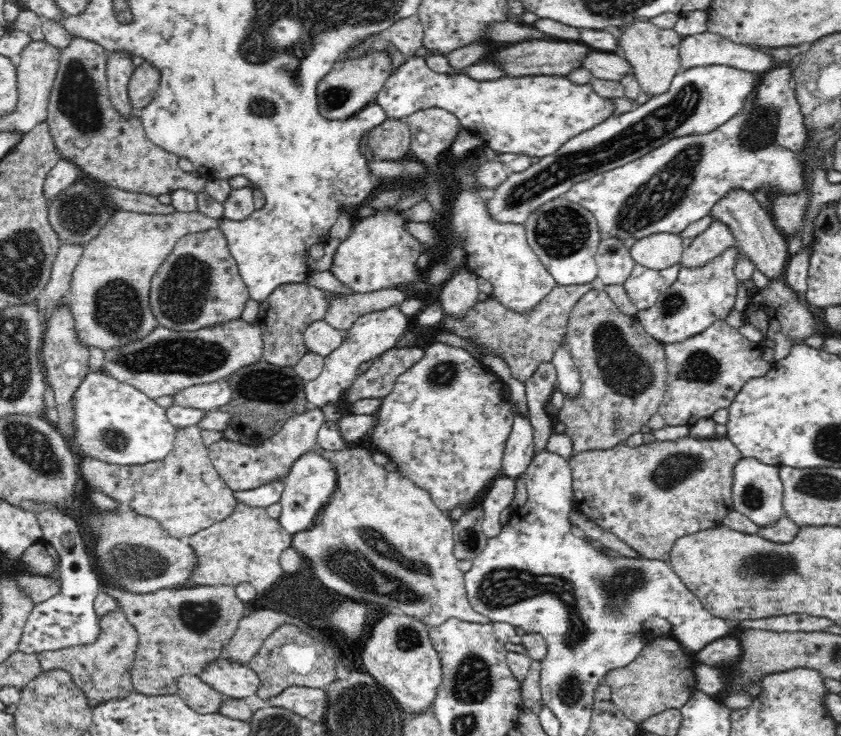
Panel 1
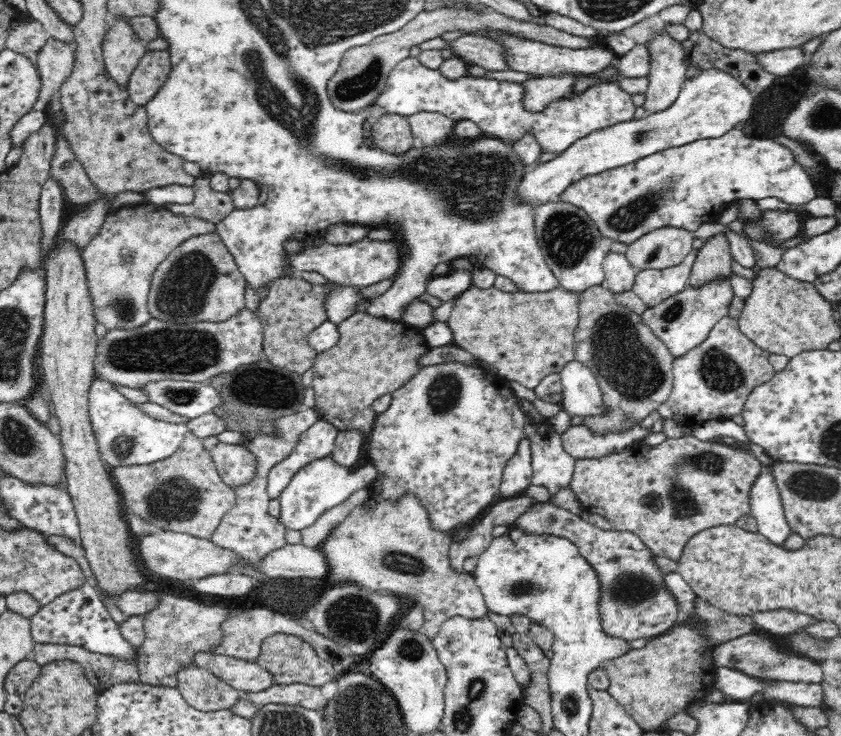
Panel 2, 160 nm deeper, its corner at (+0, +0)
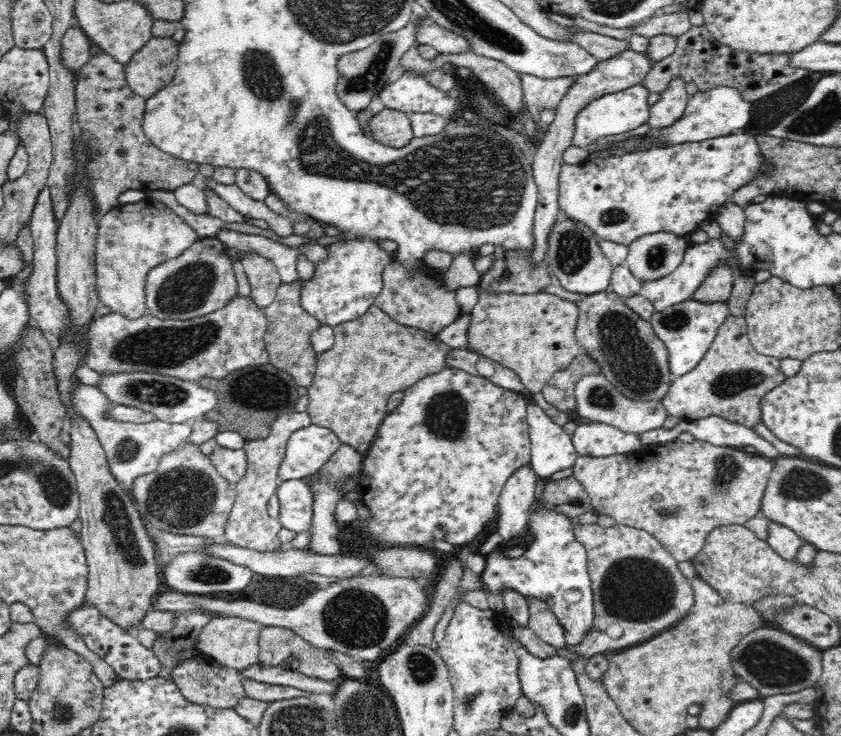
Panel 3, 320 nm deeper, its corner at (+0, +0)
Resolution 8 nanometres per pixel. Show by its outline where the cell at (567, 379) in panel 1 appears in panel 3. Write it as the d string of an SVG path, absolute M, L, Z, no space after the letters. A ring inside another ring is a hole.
M584 376L576 384L575 400L577 400L577 411L580 417L587 418L591 422L608 424L632 434L640 434L649 430L664 427L668 411L661 400L632 400L620 393L614 384L608 382L602 376Z

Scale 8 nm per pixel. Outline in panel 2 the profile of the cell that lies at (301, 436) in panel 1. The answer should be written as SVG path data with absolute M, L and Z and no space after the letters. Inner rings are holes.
M219 442L209 451L222 481L227 486L243 486L252 480L256 472L256 457L244 444L229 445Z

